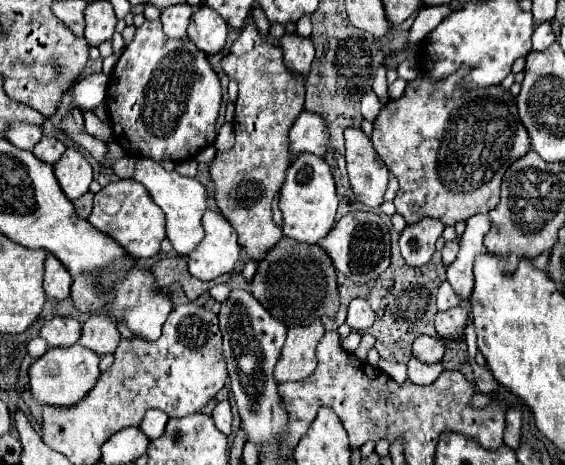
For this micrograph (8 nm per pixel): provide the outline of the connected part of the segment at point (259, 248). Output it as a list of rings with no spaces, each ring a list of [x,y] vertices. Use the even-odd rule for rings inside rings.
[[[254,22],[240,32],[238,40],[224,56],[222,68],[228,78],[238,82],[240,94],[234,116],[236,144],[232,150],[216,154],[210,164],[214,200],[220,214],[236,230],[238,244],[248,252],[248,258],[262,260],[266,252],[282,238],[280,226],[272,220],[270,204],[290,166],[288,130],[304,110],[304,80],[286,70],[282,50],[268,44],[258,34]]]

